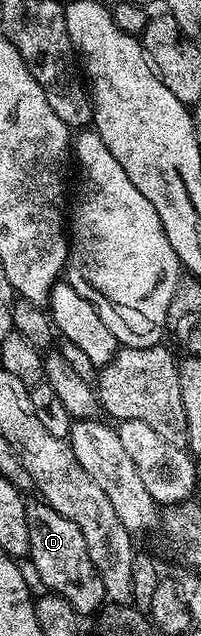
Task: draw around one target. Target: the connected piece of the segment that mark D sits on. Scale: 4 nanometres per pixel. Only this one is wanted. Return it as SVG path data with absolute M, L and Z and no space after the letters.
M43 499L35 500L29 500L26 504L26 527L30 527L30 551L27 560L34 563L35 570L39 572L47 592L56 593L62 599L66 599L66 603L74 607L77 615L92 612L95 614L105 604L106 598L102 579L98 579L94 563L90 563L90 551L86 551L86 539L82 539L82 531L78 531L78 526L70 523L66 515L58 515L58 511L54 511L54 507L47 505Z

